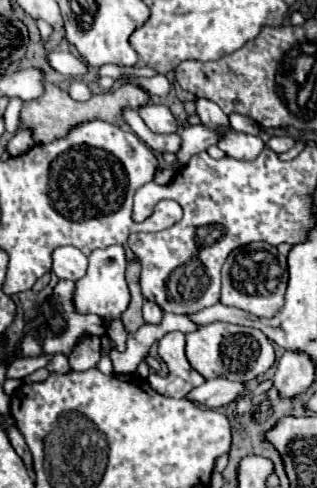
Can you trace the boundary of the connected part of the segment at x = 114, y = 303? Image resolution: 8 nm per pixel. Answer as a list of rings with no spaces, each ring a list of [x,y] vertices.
[[[109,246],[103,250],[93,250],[89,254],[89,268],[87,274],[75,282],[75,292],[73,292],[73,306],[79,314],[95,314],[99,316],[105,324],[111,324],[113,320],[121,318],[121,314],[129,306],[129,288],[125,282],[125,250],[123,246]]]

